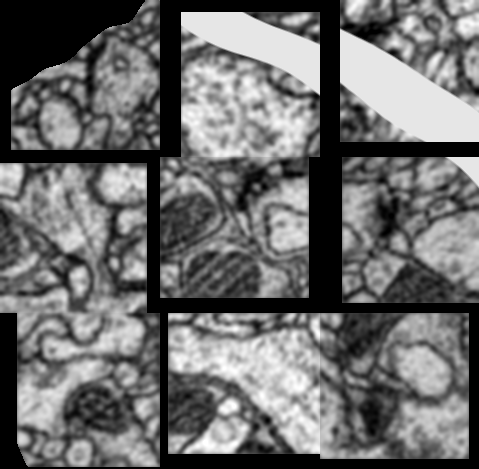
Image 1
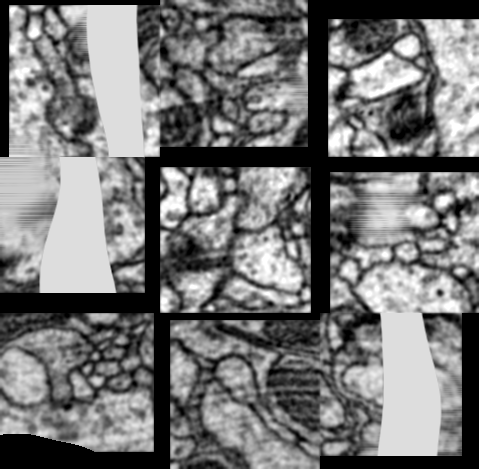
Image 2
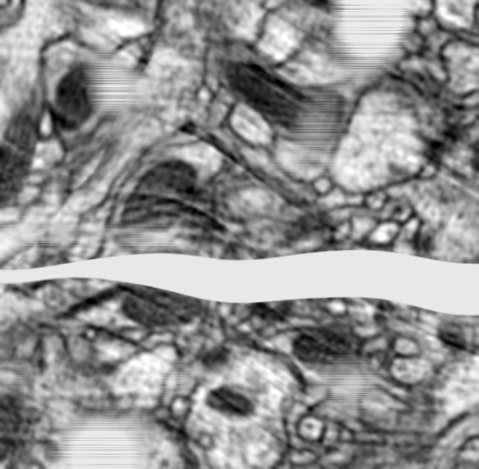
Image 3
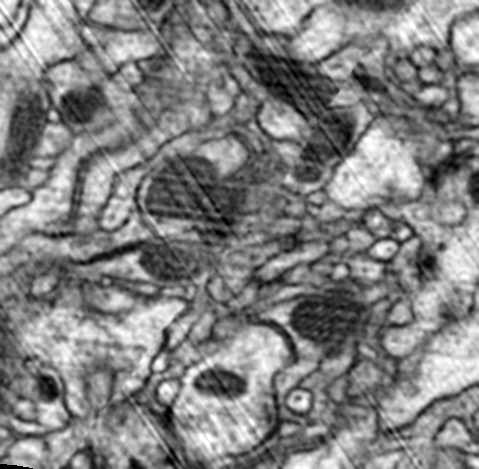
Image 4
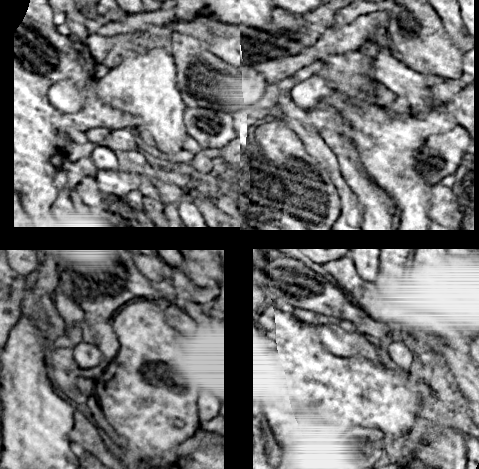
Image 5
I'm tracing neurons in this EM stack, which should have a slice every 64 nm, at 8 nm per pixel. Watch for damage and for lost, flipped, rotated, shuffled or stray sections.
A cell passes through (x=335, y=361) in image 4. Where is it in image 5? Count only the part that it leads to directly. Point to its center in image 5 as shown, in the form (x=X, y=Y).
(x=71, y=315)

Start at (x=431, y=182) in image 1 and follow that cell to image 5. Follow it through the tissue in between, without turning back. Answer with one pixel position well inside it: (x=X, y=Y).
(x=103, y=158)

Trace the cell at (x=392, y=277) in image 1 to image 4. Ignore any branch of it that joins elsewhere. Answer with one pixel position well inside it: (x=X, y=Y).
(x=301, y=176)

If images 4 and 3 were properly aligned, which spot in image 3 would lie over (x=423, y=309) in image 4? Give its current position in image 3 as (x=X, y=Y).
(x=426, y=341)

